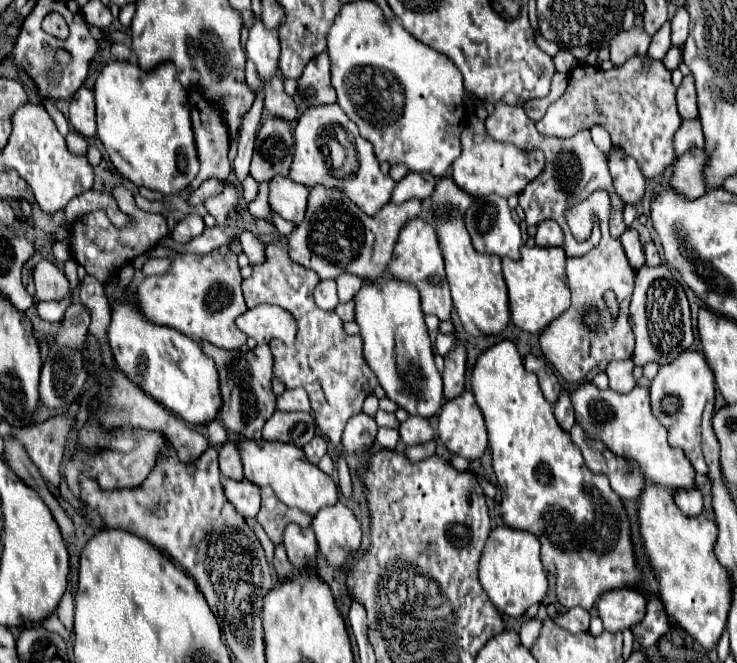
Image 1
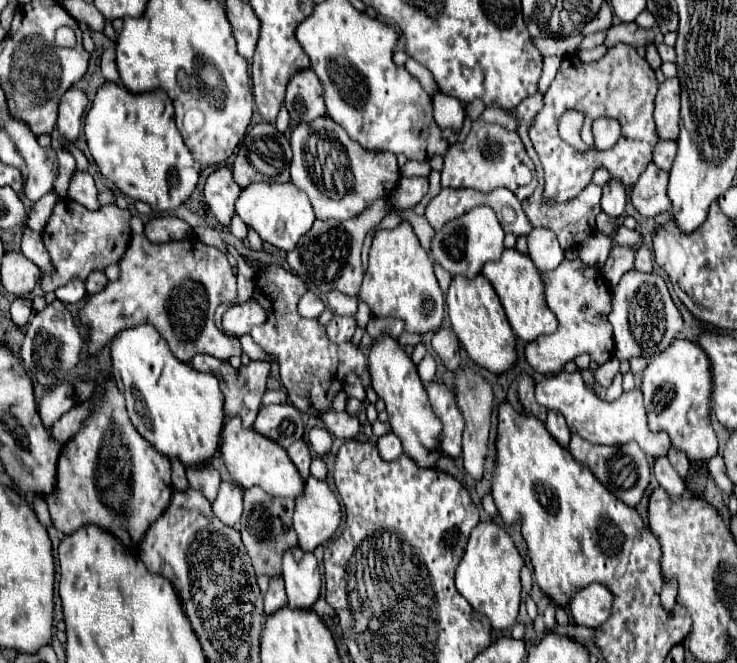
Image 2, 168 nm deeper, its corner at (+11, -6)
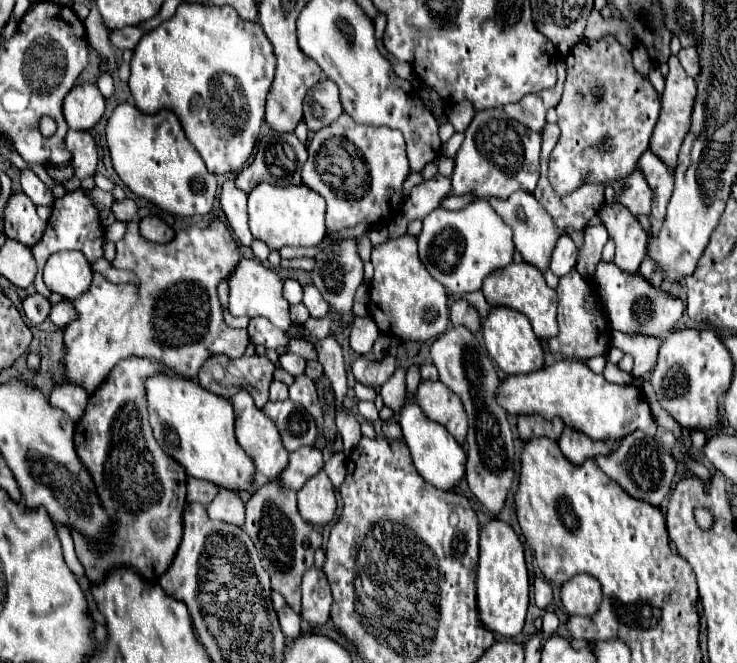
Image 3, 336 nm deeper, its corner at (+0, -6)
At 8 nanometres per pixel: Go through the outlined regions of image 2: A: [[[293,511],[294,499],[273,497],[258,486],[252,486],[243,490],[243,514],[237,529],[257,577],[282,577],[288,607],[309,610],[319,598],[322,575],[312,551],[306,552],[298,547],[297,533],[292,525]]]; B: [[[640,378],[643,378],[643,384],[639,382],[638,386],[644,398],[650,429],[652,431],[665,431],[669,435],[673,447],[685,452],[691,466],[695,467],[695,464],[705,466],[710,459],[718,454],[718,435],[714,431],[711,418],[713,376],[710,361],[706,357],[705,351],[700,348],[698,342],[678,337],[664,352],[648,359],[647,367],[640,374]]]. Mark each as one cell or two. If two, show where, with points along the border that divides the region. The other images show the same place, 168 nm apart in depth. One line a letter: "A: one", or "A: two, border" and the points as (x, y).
A: two, border (297, 547), (295, 546), (283, 554), (281, 559), (282, 576)
B: one

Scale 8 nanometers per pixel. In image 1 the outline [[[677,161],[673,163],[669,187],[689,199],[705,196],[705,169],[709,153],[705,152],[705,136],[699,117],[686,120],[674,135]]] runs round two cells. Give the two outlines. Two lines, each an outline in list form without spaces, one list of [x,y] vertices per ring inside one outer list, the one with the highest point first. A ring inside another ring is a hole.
[[[699,117],[686,120],[680,125],[674,135],[673,143],[677,156],[683,156],[688,151],[705,147],[705,136]]]
[[[705,147],[677,156],[677,161],[673,163],[669,187],[689,199],[705,196],[705,169],[709,161],[709,153],[705,152]]]

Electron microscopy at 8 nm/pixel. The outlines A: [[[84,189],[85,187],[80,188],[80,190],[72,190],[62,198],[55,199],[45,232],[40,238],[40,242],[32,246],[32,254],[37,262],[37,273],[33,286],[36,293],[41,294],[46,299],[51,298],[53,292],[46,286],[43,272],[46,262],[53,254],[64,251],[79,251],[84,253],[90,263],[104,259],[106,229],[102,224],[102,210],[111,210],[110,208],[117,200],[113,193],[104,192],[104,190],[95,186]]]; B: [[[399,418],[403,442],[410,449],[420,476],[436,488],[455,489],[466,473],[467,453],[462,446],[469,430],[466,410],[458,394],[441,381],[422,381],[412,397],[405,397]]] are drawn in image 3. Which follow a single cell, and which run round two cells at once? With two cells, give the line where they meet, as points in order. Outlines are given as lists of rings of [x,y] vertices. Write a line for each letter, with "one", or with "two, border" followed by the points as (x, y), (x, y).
A: one
B: two, border (412, 396), (431, 419), (442, 425), (462, 445)

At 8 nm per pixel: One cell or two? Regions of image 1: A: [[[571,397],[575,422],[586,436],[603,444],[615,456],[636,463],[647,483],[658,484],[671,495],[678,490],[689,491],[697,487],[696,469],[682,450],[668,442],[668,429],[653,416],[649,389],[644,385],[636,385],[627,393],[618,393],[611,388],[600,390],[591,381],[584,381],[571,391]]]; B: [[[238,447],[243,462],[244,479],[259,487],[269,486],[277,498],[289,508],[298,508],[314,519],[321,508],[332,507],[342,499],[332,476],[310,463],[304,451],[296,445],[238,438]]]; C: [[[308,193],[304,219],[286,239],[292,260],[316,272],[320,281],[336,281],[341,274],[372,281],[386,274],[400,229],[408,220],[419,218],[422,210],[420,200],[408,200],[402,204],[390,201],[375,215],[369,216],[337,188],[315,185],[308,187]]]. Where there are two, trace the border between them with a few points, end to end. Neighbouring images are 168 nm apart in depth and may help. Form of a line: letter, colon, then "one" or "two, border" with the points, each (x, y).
A: one
B: one
C: one

